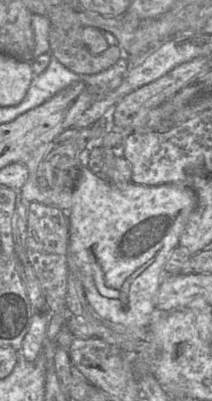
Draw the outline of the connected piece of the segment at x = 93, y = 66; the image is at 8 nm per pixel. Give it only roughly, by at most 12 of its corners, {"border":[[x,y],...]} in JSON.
{"border":[[51,25],[51,56],[79,75],[98,74],[123,55],[92,54],[81,26]]}

